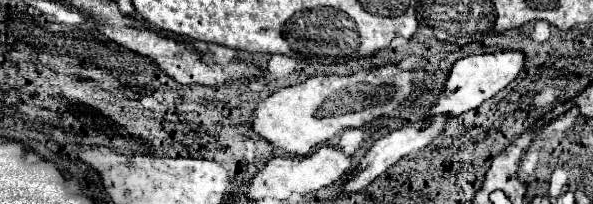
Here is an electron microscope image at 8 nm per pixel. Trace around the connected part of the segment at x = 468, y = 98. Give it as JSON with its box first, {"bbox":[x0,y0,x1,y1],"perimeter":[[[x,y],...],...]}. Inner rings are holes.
{"bbox":[425,52,525,118],"perimeter":[[[497,52],[497,54],[479,54],[479,56],[465,56],[457,62],[453,62],[449,76],[439,92],[437,102],[433,108],[427,112],[425,118],[443,114],[449,118],[461,116],[463,112],[475,110],[481,106],[485,100],[493,98],[499,90],[503,90],[509,82],[517,78],[517,74],[523,70],[525,64],[525,54],[523,52]]]}

